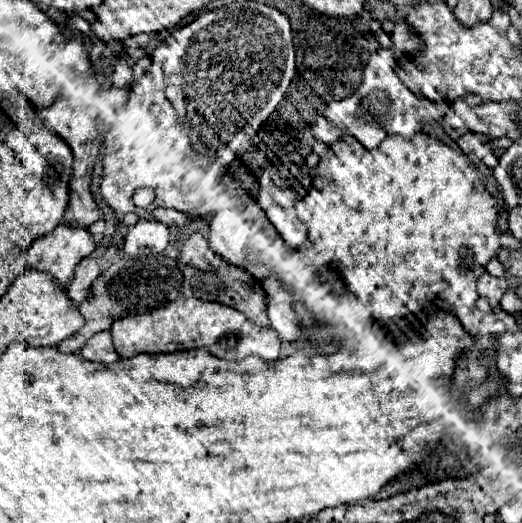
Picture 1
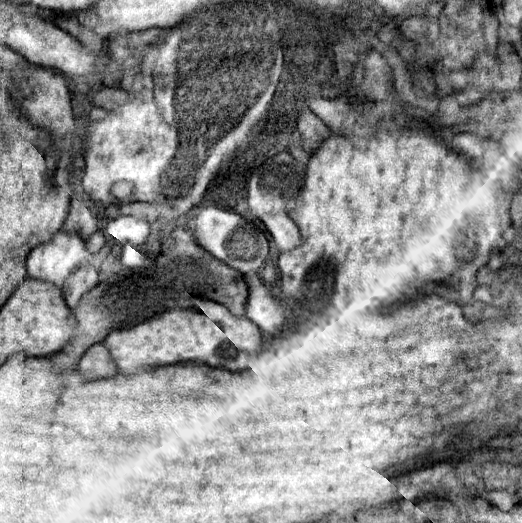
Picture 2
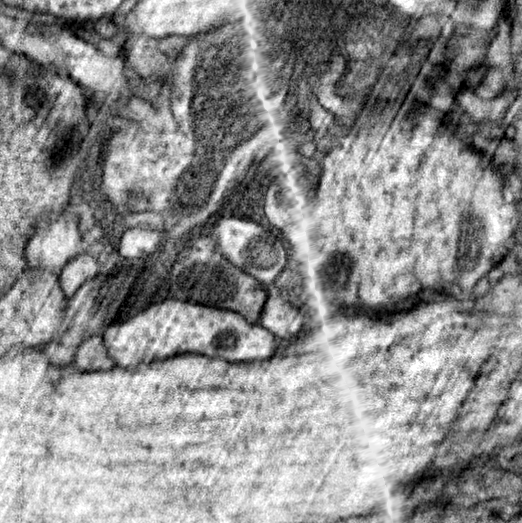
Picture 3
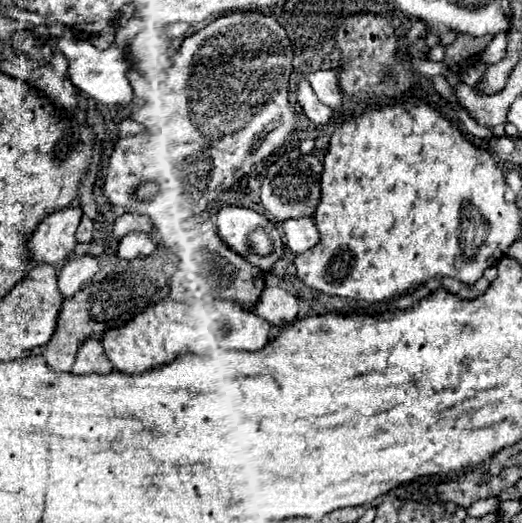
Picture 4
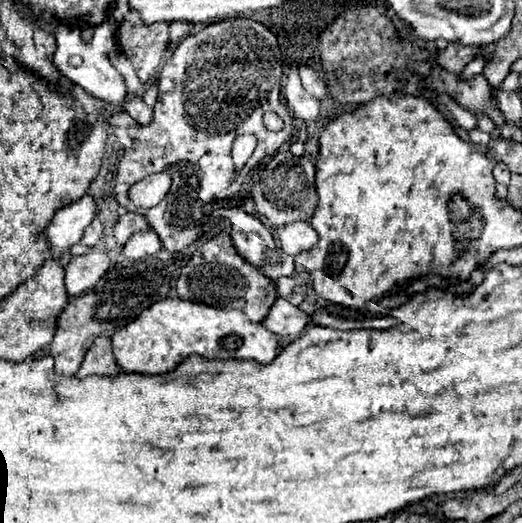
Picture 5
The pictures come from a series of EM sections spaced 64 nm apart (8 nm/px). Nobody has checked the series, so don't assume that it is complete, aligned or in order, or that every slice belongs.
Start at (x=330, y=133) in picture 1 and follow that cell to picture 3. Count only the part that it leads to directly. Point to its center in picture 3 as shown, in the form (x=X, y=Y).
(x=320, y=119)

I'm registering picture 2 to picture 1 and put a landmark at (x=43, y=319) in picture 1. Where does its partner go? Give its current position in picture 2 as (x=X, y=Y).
(x=42, y=329)

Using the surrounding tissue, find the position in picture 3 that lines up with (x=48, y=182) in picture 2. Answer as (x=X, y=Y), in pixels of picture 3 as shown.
(x=47, y=174)

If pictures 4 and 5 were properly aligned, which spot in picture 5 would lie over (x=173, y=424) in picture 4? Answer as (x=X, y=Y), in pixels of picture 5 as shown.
(x=181, y=423)

